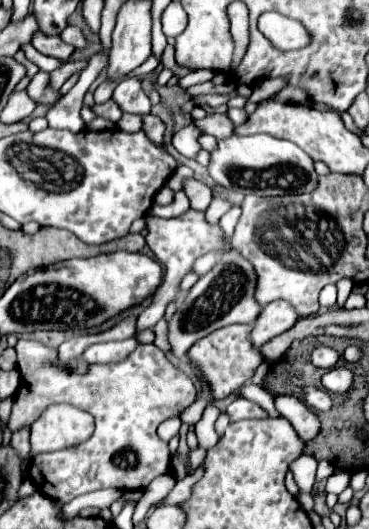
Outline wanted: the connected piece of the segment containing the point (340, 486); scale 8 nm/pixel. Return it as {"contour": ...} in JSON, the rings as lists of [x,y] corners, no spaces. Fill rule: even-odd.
{"contour":[[[336,472],[336,474],[332,474],[332,476],[326,480],[326,492],[340,494],[342,490],[346,490],[348,482],[350,482],[350,474],[348,474],[348,472]]]}

